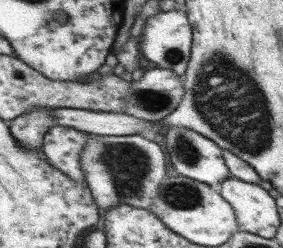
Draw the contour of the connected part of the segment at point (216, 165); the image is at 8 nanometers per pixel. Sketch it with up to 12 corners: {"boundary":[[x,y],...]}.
{"boundary":[[169,127],[166,151],[180,176],[217,187],[232,175],[224,149]]}

